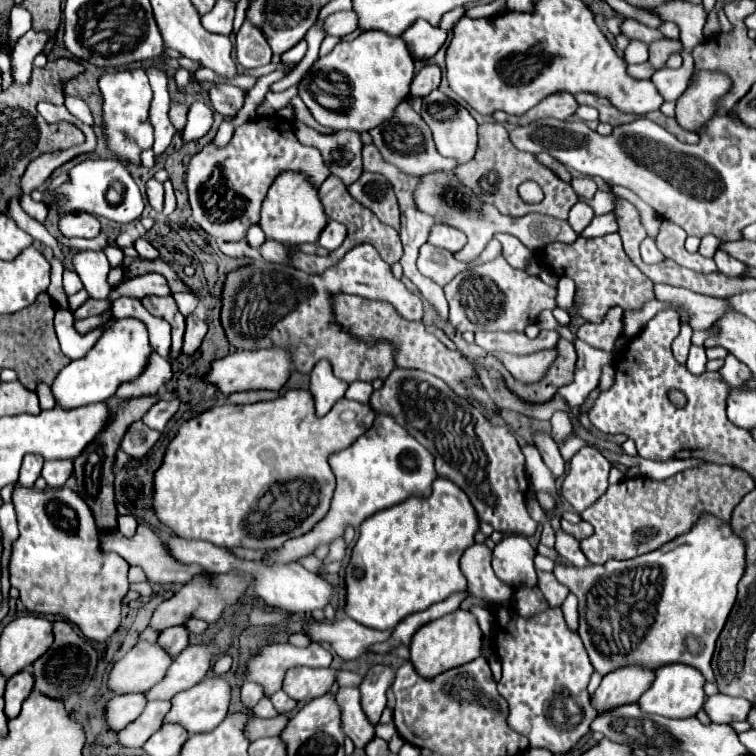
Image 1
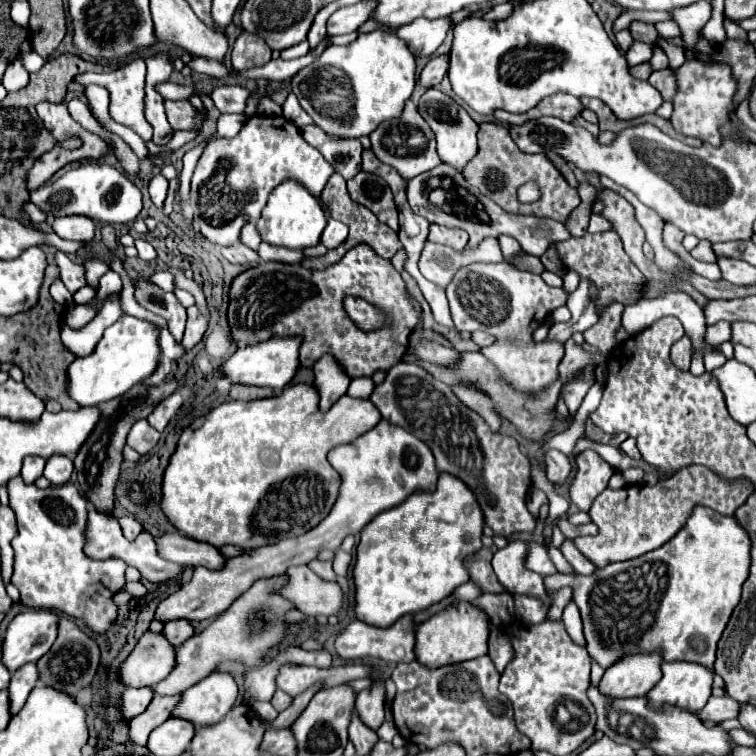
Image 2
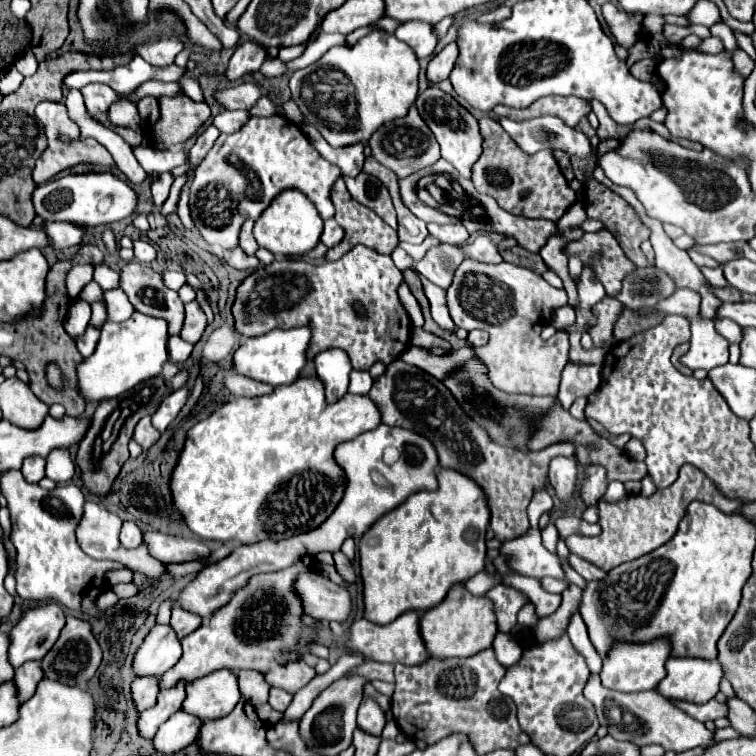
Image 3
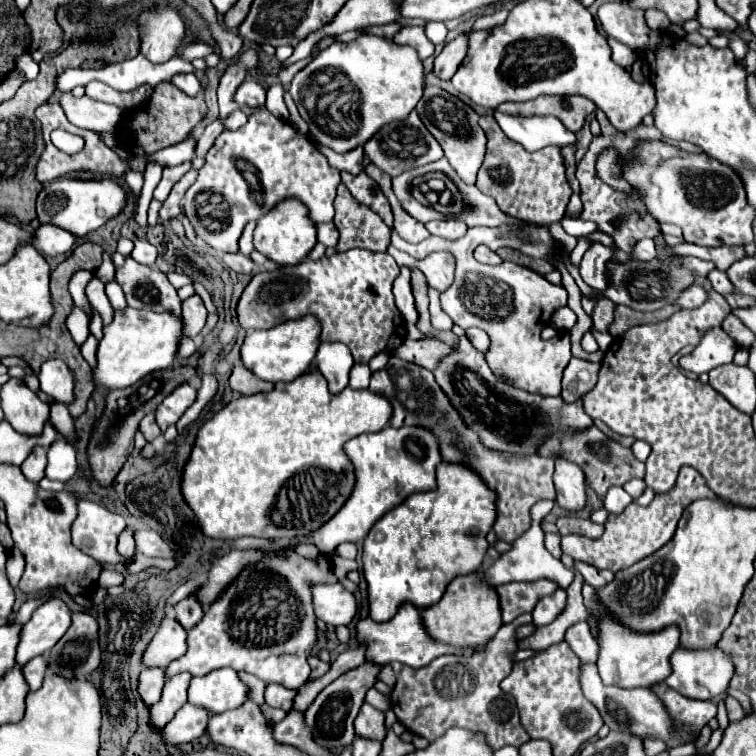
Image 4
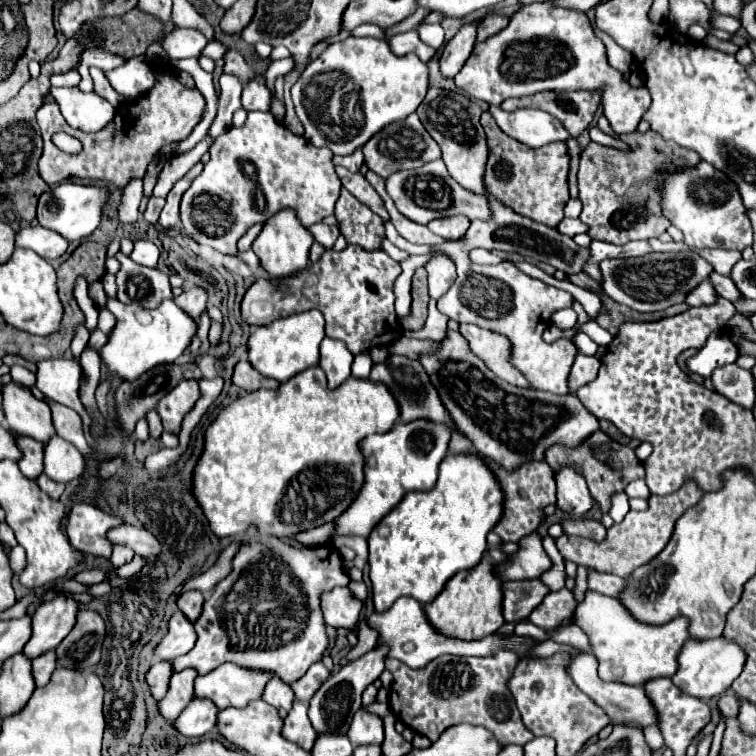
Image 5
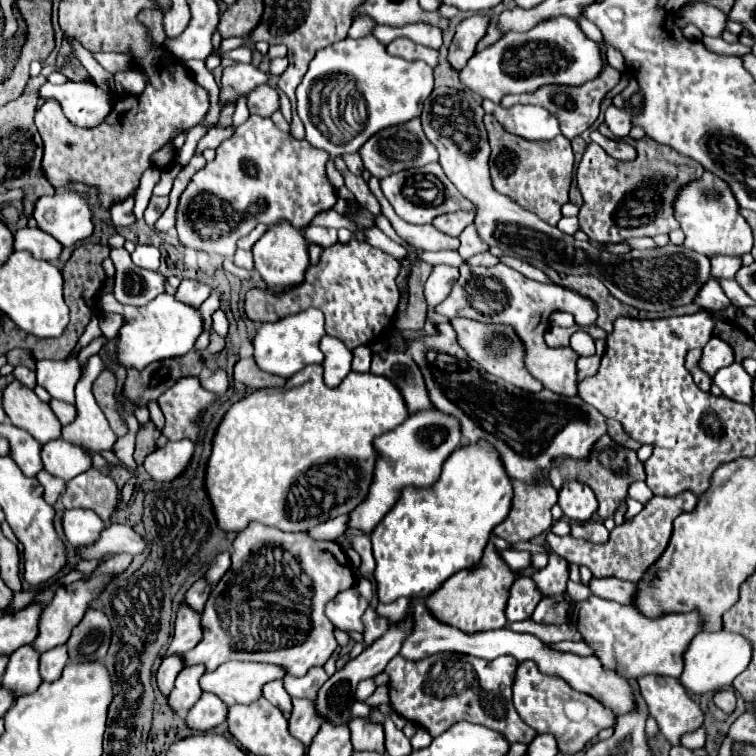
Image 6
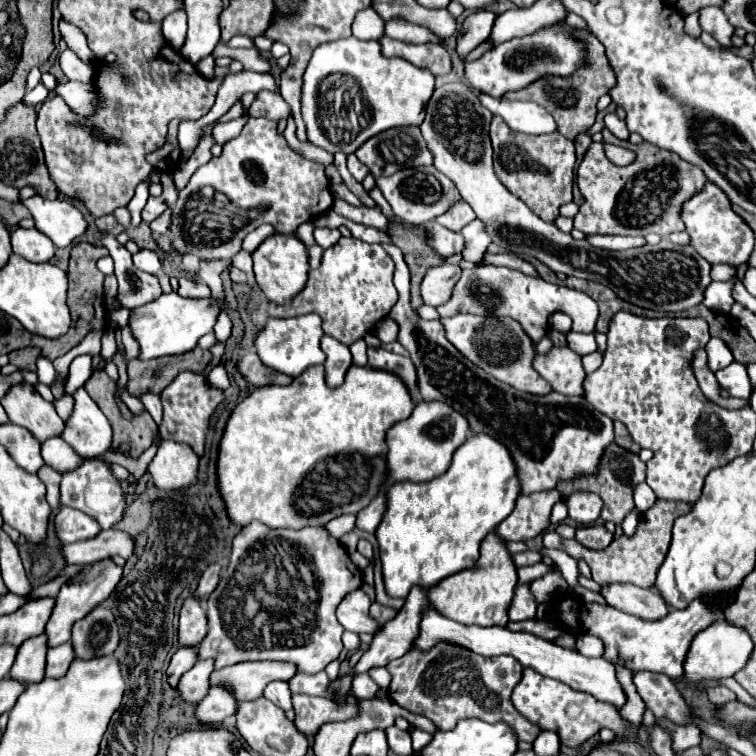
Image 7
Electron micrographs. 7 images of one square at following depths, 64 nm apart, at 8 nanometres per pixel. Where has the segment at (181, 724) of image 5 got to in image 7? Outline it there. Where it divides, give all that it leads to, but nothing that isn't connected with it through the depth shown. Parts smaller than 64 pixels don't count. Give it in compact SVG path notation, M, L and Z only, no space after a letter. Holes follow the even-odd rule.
M220 686L210 688L208 696L204 696L204 700L194 710L194 716L200 724L225 728L233 734L237 734L235 713L236 700L234 700L234 696ZM224 718L230 718L230 725L222 722Z

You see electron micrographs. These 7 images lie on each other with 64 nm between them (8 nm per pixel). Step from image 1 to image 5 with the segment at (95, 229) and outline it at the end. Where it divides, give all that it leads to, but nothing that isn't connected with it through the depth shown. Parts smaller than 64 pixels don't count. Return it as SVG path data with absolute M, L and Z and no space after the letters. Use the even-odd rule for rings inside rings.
M28 226L28 228L22 228L18 232L16 246L18 248L30 248L36 254L40 254L42 258L54 260L66 252L68 240L64 240L64 236L60 236L58 232L52 232L48 228Z

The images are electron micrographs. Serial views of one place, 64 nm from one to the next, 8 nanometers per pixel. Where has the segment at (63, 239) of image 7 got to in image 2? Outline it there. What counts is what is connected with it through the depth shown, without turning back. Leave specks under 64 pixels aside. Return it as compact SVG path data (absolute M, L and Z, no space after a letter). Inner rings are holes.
M86 162L66 172L54 184L46 184L30 192L30 200L38 204L46 214L54 214L56 218L82 214L96 222L108 222L108 224L132 222L142 210L142 194L136 188L136 184L116 166L106 162Z

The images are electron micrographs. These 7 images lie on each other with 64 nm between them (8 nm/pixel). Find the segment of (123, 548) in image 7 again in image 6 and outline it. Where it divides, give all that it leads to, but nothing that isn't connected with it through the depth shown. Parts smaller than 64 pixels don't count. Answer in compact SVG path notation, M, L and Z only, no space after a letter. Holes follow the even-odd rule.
M110 524L102 534L100 540L88 548L80 548L80 554L88 558L102 558L106 554L142 554L146 548L146 540L128 524Z

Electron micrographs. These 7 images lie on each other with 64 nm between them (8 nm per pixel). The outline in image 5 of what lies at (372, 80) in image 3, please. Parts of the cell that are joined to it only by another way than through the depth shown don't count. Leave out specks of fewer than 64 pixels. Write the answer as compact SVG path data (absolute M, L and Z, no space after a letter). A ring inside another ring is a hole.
M346 38L328 46L310 62L296 84L292 100L302 120L306 140L330 148L332 154L352 154L384 126L406 120L424 100L428 66L416 54L396 56L380 38ZM364 116L364 120L362 120Z

